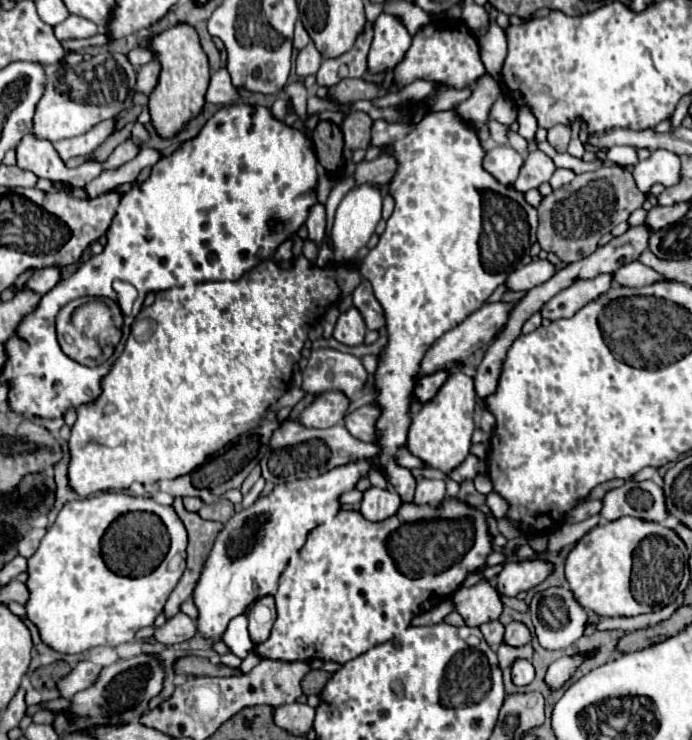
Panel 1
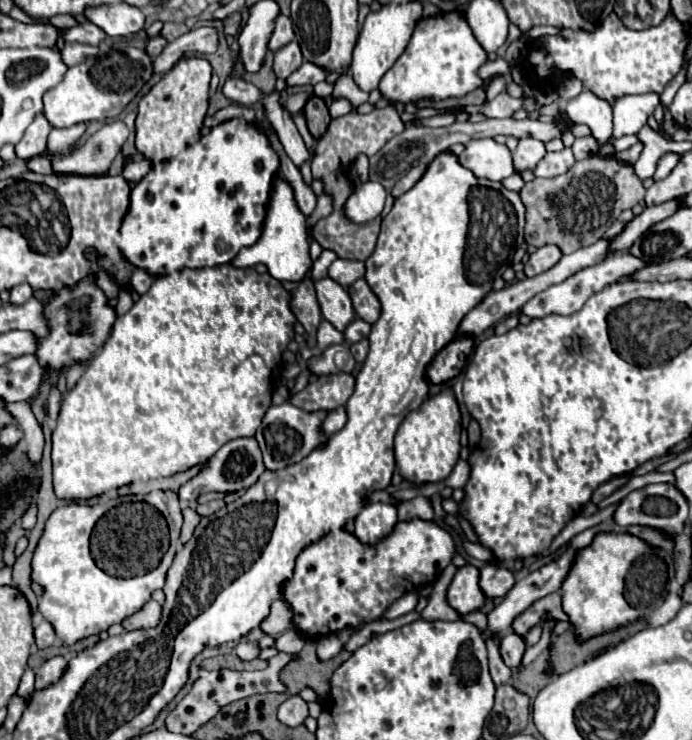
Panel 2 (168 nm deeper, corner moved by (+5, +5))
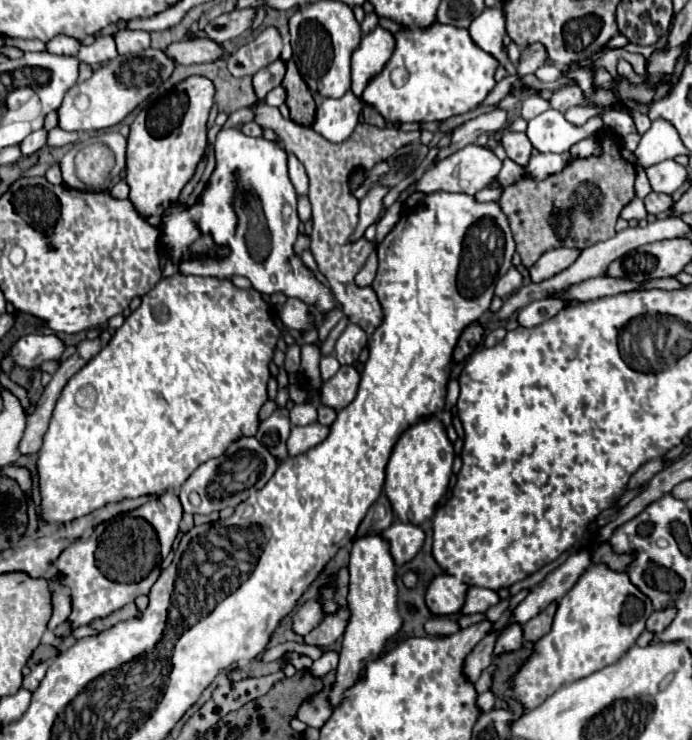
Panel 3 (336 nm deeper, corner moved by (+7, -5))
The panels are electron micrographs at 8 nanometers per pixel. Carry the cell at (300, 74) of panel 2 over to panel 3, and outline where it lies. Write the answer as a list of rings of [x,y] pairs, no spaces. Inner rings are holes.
[[[275,87],[273,91],[269,91],[269,95],[265,97],[265,103],[269,103],[271,107],[279,107],[281,103],[285,103],[285,89]]]

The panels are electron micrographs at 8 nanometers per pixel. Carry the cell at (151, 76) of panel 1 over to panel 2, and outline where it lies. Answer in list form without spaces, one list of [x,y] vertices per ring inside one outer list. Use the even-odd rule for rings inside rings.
[[[199,27],[189,31],[187,35],[179,37],[171,45],[165,47],[165,51],[153,59],[153,71],[155,73],[167,73],[175,61],[179,61],[183,55],[191,51],[199,53],[213,53],[217,49],[217,33],[213,27]]]

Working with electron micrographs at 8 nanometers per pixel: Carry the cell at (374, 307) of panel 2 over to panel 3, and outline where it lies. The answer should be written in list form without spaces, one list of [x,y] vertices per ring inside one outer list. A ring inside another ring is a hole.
[[[257,101],[251,107],[255,115],[255,123],[275,131],[283,147],[293,153],[307,169],[309,175],[309,201],[313,207],[313,233],[311,233],[311,253],[317,261],[319,271],[327,277],[329,287],[335,299],[343,305],[345,315],[357,323],[367,335],[371,335],[383,321],[381,303],[371,287],[357,287],[353,277],[365,265],[369,253],[373,251],[373,243],[367,239],[359,239],[357,243],[349,243],[351,233],[357,227],[359,215],[359,201],[351,195],[347,183],[349,177],[357,169],[371,169],[373,165],[391,157],[399,147],[413,143],[419,139],[419,131],[397,131],[397,129],[379,129],[369,123],[359,123],[353,135],[343,143],[331,143],[317,135],[311,127],[293,123],[291,119],[283,117],[277,107],[269,107],[265,101]]]

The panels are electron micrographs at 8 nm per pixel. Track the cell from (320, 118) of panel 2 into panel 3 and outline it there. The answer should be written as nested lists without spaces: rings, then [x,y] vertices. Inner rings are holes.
[[[281,55],[279,57],[285,63],[285,79],[281,83],[281,87],[285,87],[287,93],[287,107],[289,107],[289,117],[295,123],[303,123],[303,125],[311,125],[313,117],[315,117],[315,99],[309,91],[309,87],[305,85],[305,81],[301,79],[295,63],[291,57]]]

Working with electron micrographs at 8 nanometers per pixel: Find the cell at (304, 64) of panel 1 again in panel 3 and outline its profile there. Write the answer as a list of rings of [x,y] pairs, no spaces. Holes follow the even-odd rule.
[[[275,61],[267,67],[263,67],[261,71],[257,71],[253,75],[253,91],[257,95],[257,99],[265,99],[265,95],[279,87],[281,81],[283,81],[283,75],[285,75],[285,65],[283,61]]]

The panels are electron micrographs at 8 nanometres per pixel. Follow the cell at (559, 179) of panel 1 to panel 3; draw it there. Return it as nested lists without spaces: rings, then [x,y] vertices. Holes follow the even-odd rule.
[[[567,151],[565,153],[533,153],[533,157],[525,165],[525,175],[541,181],[553,173],[563,171],[563,167],[569,161],[571,161],[571,155]]]

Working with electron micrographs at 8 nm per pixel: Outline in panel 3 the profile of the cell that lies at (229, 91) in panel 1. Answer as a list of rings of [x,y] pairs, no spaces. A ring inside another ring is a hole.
[[[289,153],[289,177],[291,177],[291,183],[295,187],[295,193],[297,195],[307,195],[309,179],[307,179],[303,163],[293,153]]]

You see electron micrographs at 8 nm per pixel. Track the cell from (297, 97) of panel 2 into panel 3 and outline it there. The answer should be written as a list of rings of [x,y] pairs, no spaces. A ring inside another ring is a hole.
[[[243,107],[243,109],[237,109],[237,111],[233,111],[231,115],[229,115],[229,119],[225,121],[225,129],[227,127],[239,127],[241,123],[247,123],[247,121],[253,121],[253,113],[247,109],[247,107]]]

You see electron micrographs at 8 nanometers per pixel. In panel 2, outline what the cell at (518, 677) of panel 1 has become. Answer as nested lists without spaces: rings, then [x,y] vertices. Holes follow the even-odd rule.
[[[509,633],[501,639],[501,657],[503,657],[503,663],[509,667],[509,669],[517,669],[521,665],[521,659],[523,659],[523,651],[525,651],[525,643],[519,635],[515,633]]]

